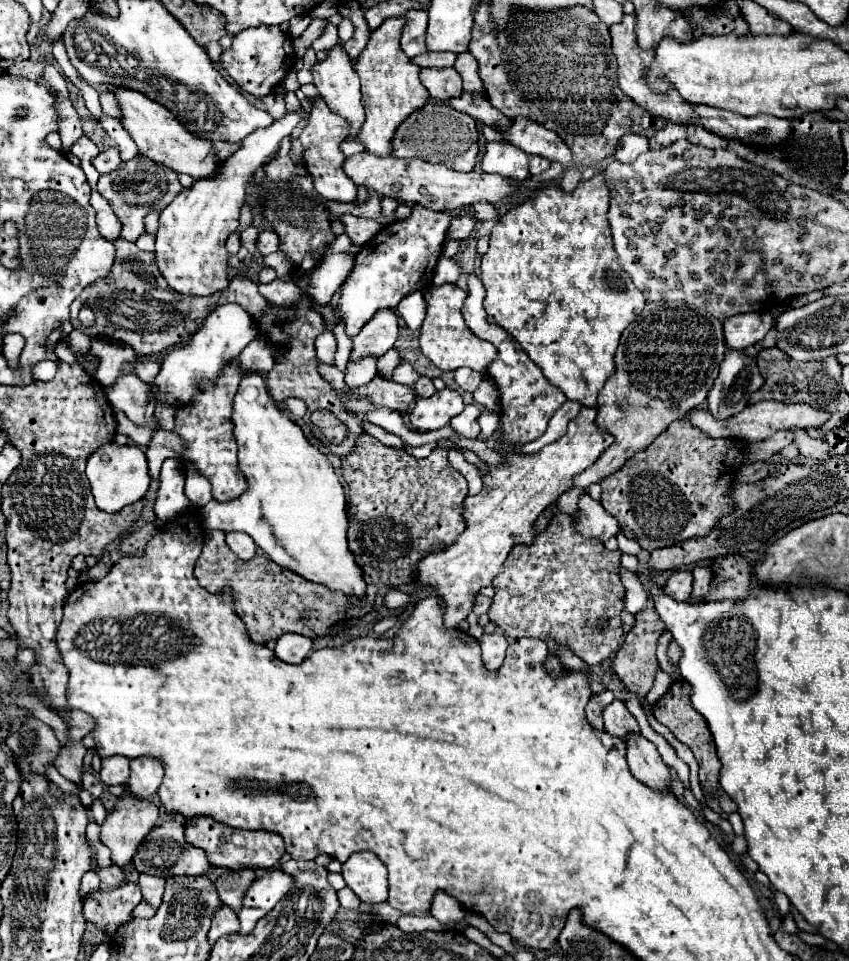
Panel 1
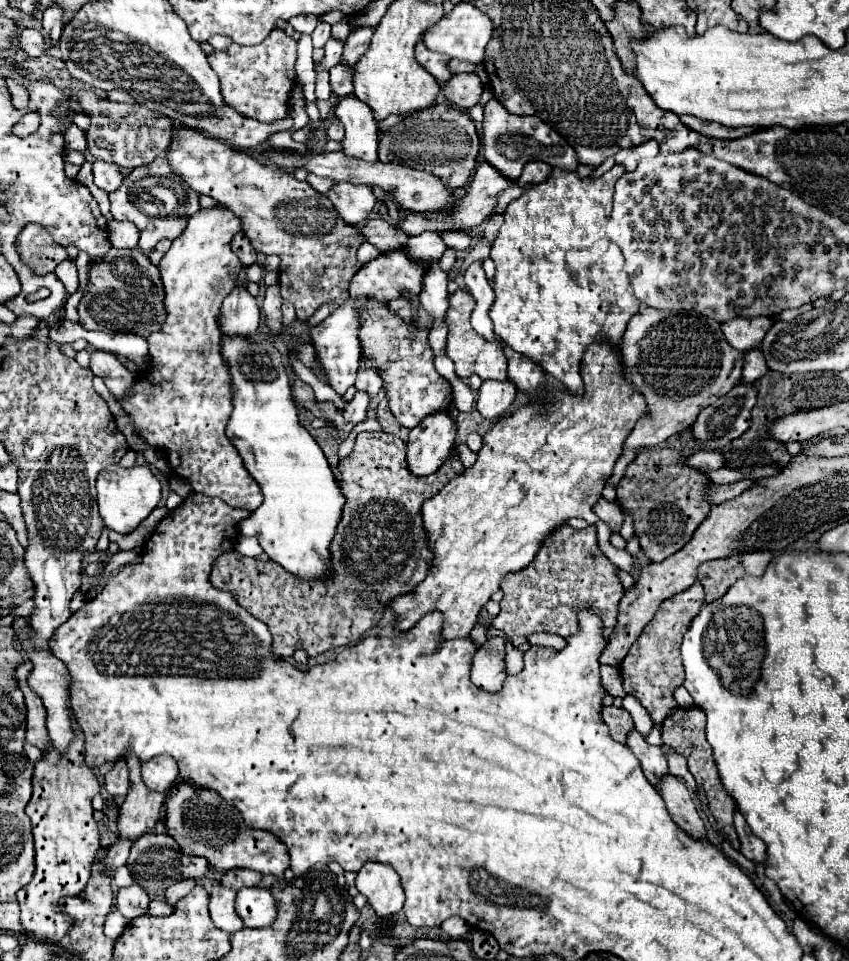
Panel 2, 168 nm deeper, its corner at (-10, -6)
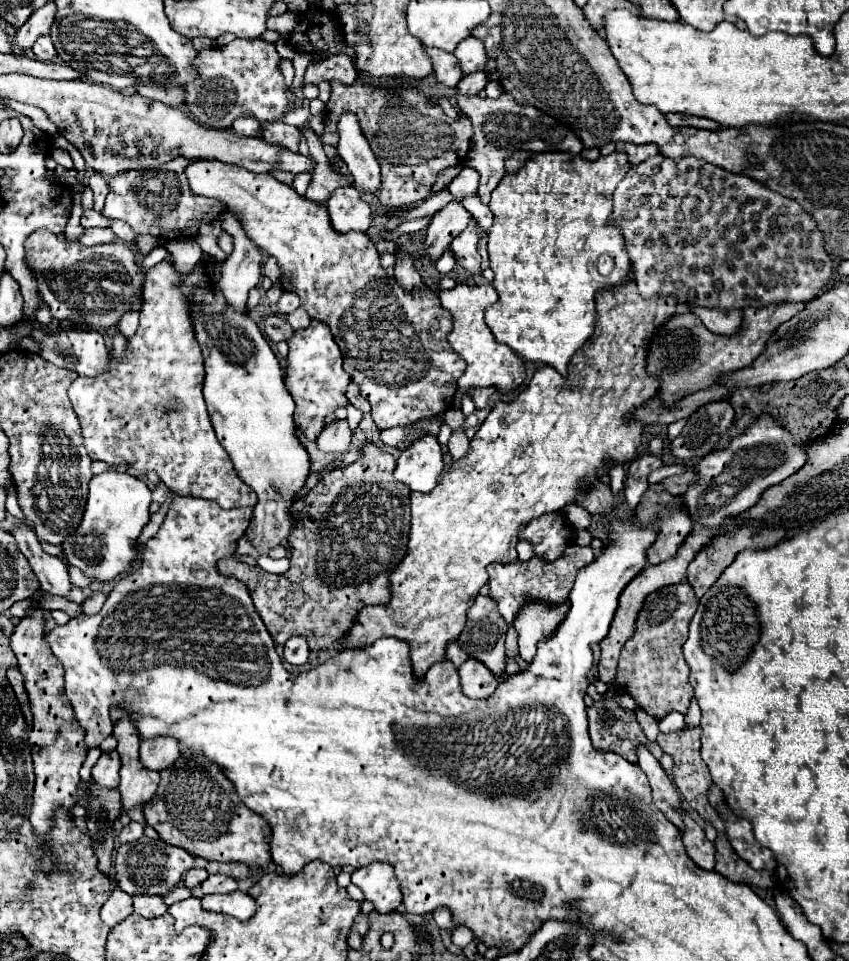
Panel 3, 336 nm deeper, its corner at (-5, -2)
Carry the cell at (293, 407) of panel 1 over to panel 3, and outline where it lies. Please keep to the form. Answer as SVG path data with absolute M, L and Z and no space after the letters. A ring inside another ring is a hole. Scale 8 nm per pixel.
M335 420L325 424L317 436L317 446L323 452L345 452L351 444L351 428L347 420Z

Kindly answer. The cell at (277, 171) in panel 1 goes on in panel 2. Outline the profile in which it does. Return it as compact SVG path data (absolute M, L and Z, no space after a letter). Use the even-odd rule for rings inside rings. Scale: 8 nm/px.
M308 174L308 184L310 184L316 192L320 192L320 194L326 194L326 192L330 190L330 186L334 186L332 178L318 178L318 176L314 176L314 174Z

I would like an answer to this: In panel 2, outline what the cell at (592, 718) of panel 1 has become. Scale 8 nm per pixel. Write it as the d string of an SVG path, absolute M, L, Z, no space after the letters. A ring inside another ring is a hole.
M606 706L602 710L602 720L606 722L606 726L610 728L610 734L616 742L626 744L626 734L634 728L632 726L632 718L624 708L616 708L616 706Z

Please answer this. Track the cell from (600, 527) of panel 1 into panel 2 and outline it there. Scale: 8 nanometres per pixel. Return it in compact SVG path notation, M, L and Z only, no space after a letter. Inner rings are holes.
M600 498L594 506L594 512L602 522L606 522L610 526L612 532L620 532L620 526L622 526L624 518L622 518L622 510L616 502L608 502L608 500Z

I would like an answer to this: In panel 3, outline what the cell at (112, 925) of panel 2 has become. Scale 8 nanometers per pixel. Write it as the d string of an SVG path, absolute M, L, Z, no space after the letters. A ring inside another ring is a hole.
M115 884L109 900L107 900L107 902L103 904L103 908L101 908L101 918L103 918L103 922L105 922L107 926L113 928L115 924L123 922L129 914L133 914L133 908L131 908L129 898L131 898L131 896L129 896L127 892L123 892L123 890L119 888L119 884Z

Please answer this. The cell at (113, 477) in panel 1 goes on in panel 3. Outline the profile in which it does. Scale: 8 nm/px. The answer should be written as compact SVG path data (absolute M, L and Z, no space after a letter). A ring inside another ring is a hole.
M107 470L103 474L93 476L89 482L89 496L83 522L77 528L77 534L73 534L73 538L67 538L63 544L67 562L81 568L87 576L99 582L109 582L117 574L127 572L137 554L135 540L141 534L143 526L149 522L149 504L151 490L143 480L117 470ZM83 548L93 550L95 556L81 558L77 550Z

